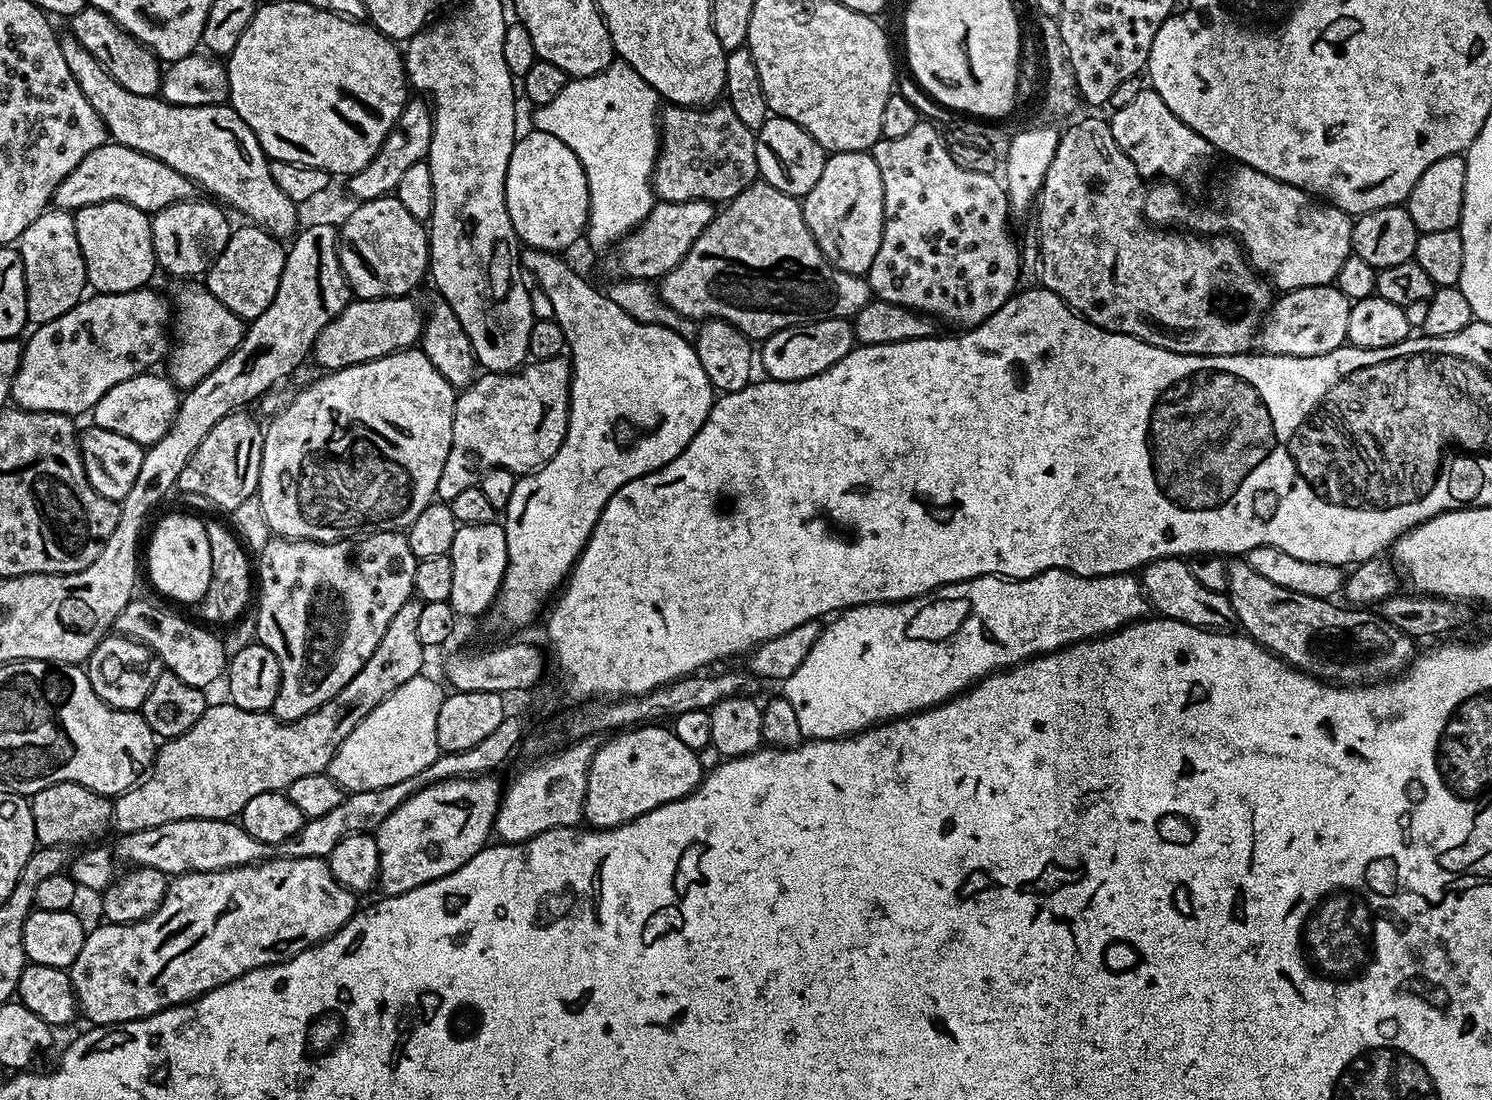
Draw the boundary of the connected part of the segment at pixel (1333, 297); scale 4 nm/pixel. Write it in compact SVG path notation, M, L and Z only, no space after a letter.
M1319 284L1313 288L1295 288L1293 292L1285 292L1279 298L1281 300L1277 299L1271 305L1258 329L1258 348L1260 344L1261 353L1310 358L1345 347L1353 301L1344 297L1339 288Z

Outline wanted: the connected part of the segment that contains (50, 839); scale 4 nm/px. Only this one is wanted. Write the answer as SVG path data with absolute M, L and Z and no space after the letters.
M55 784L30 796L36 842L40 846L84 844L103 834L112 824L113 801L81 784Z

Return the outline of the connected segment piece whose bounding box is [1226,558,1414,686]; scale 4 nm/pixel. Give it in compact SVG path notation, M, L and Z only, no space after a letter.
M1247 559L1228 560L1226 595L1234 606L1236 624L1247 635L1268 652L1273 652L1292 667L1308 673L1309 676L1315 676L1317 680L1331 682L1337 686L1379 684L1382 680L1390 680L1401 675L1414 659L1413 637L1398 630L1398 626L1391 624L1385 616L1372 610L1361 610L1356 606L1339 608L1338 605L1332 604L1336 602L1331 599L1298 594L1298 590L1286 590L1286 586L1277 586L1270 582L1270 578L1262 578L1262 574L1258 574L1258 570L1254 570L1254 566L1250 566Z

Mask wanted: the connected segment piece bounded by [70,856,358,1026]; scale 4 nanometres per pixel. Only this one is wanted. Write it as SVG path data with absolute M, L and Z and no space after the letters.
M280 856L260 861L259 864L247 864L241 868L227 868L217 872L187 872L184 876L175 877L169 883L162 906L154 910L152 916L145 920L139 920L133 924L110 924L101 923L101 928L96 928L87 933L82 942L82 950L78 958L74 958L70 969L72 985L76 991L76 1002L82 1016L85 1016L92 1026L111 1026L114 1024L125 1024L131 1020L141 1020L155 1012L161 1012L167 1008L173 1008L175 1004L186 1004L190 1000L197 1000L205 996L210 990L238 978L255 968L265 968L271 964L281 964L283 960L289 960L305 952L307 948L321 944L326 938L330 938L346 922L350 922L358 911L357 893L342 886L334 878L327 859L315 856L314 858L294 858L293 856Z

